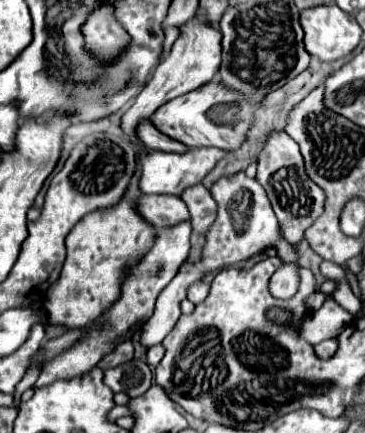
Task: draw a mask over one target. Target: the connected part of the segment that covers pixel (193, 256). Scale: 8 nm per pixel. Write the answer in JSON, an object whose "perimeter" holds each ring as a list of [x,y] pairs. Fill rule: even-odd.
{"perimeter":[[[204,185],[186,189],[182,193],[182,199],[186,199],[186,205],[190,207],[190,215],[192,215],[190,261],[198,261],[204,247],[204,235],[210,229],[210,225],[216,221],[216,201]]]}

